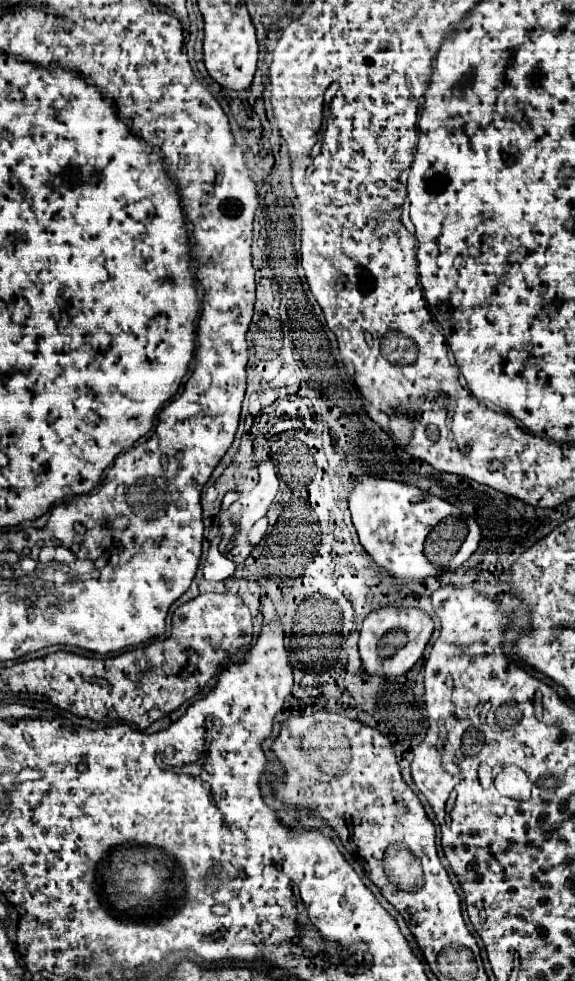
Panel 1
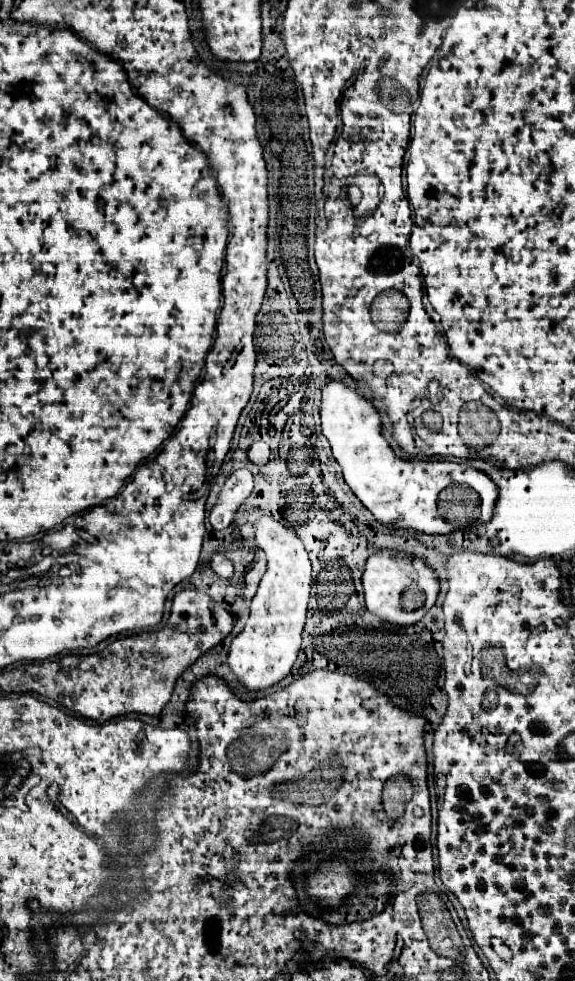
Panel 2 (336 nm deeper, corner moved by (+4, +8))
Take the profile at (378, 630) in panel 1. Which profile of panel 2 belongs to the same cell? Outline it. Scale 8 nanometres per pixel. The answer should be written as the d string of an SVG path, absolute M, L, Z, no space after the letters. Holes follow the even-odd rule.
M385 549L367 559L363 589L367 609L373 615L383 617L385 621L391 621L395 625L413 625L435 605L435 599L439 595L439 577L423 559L409 553Z

